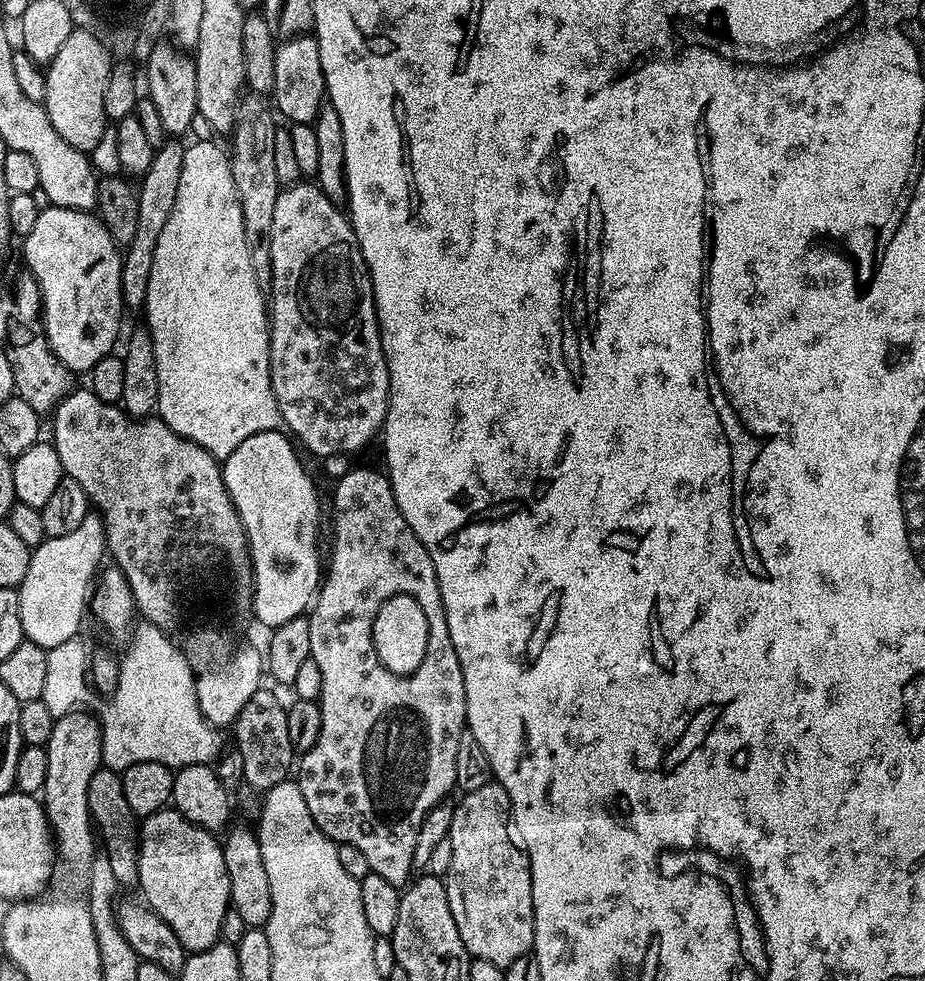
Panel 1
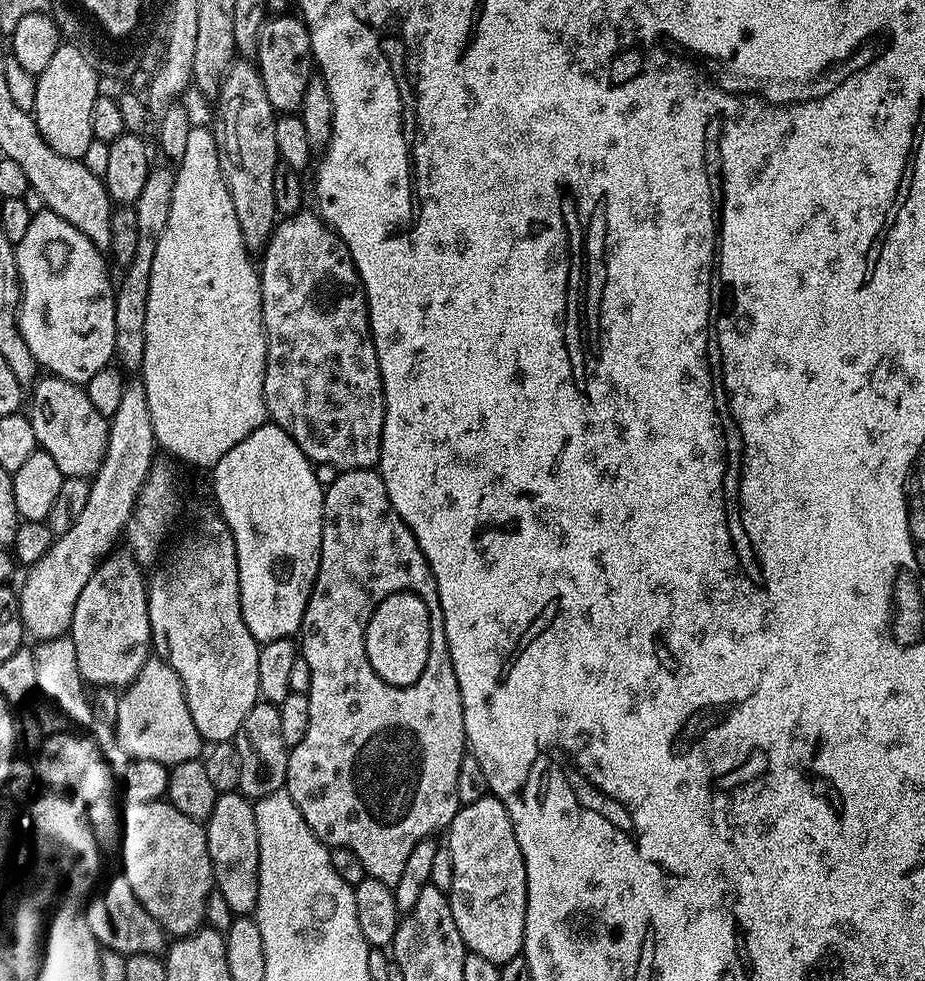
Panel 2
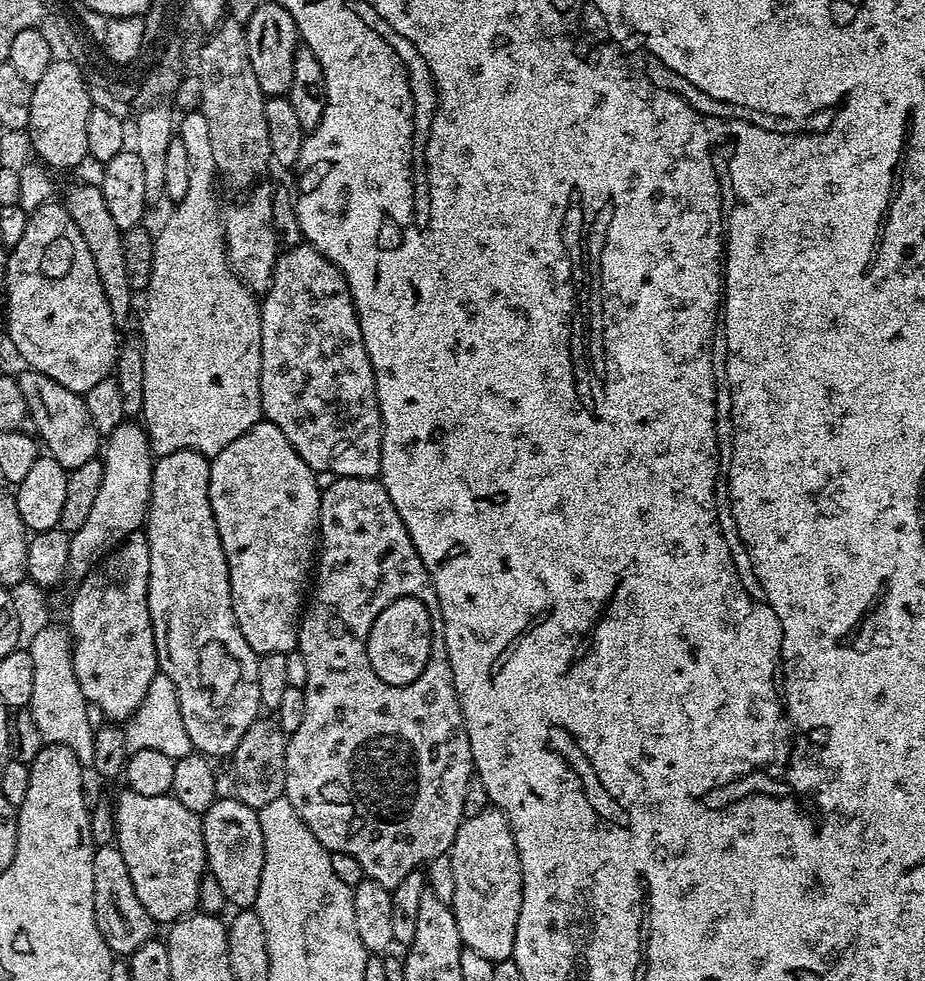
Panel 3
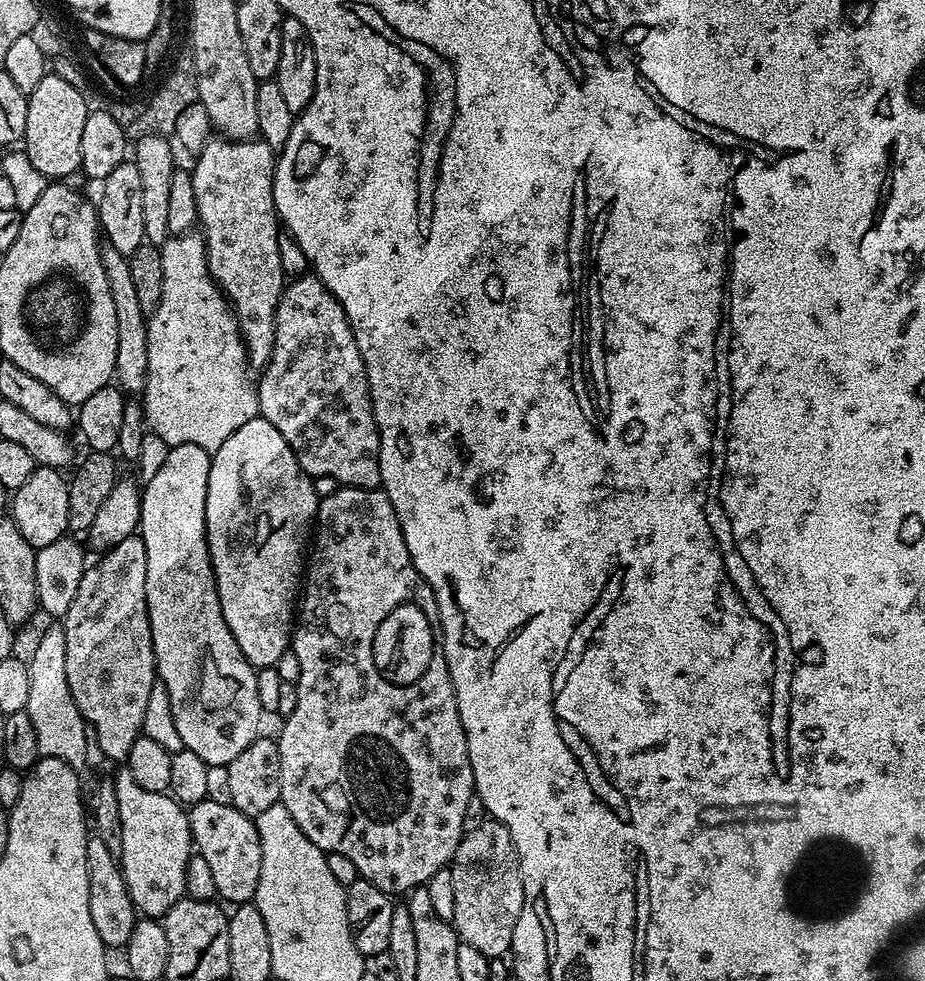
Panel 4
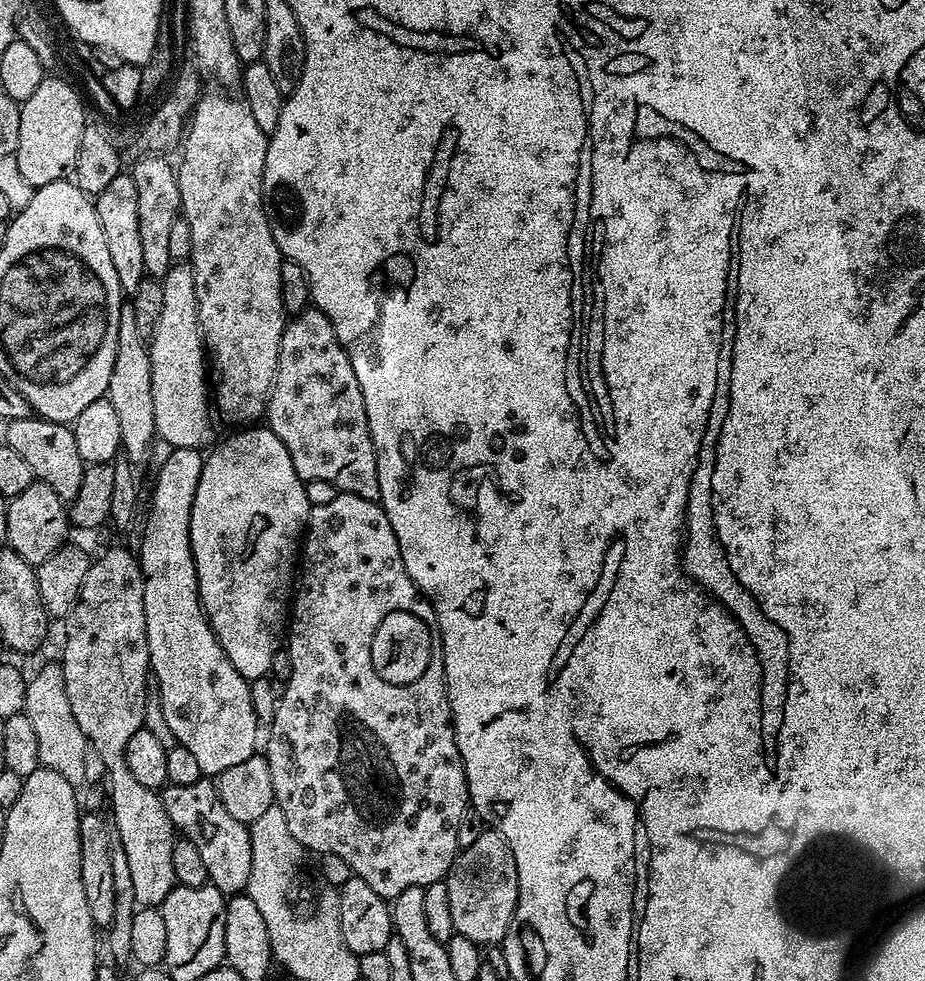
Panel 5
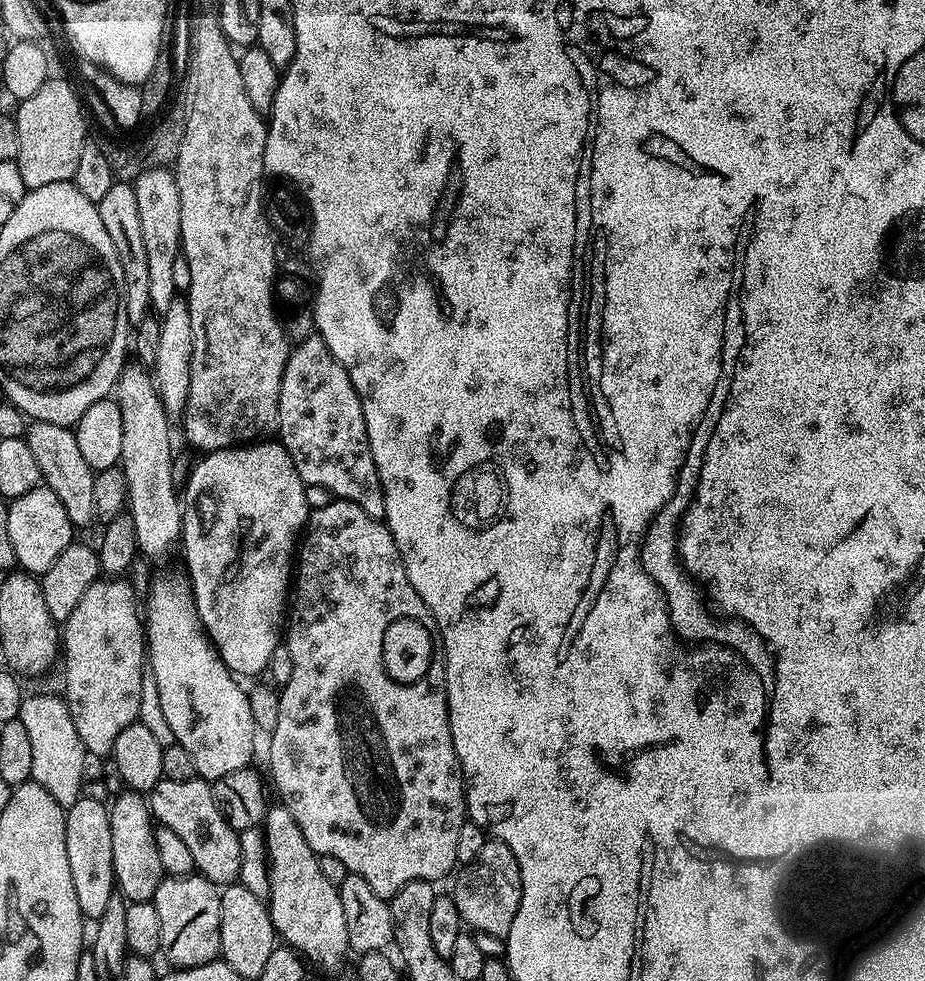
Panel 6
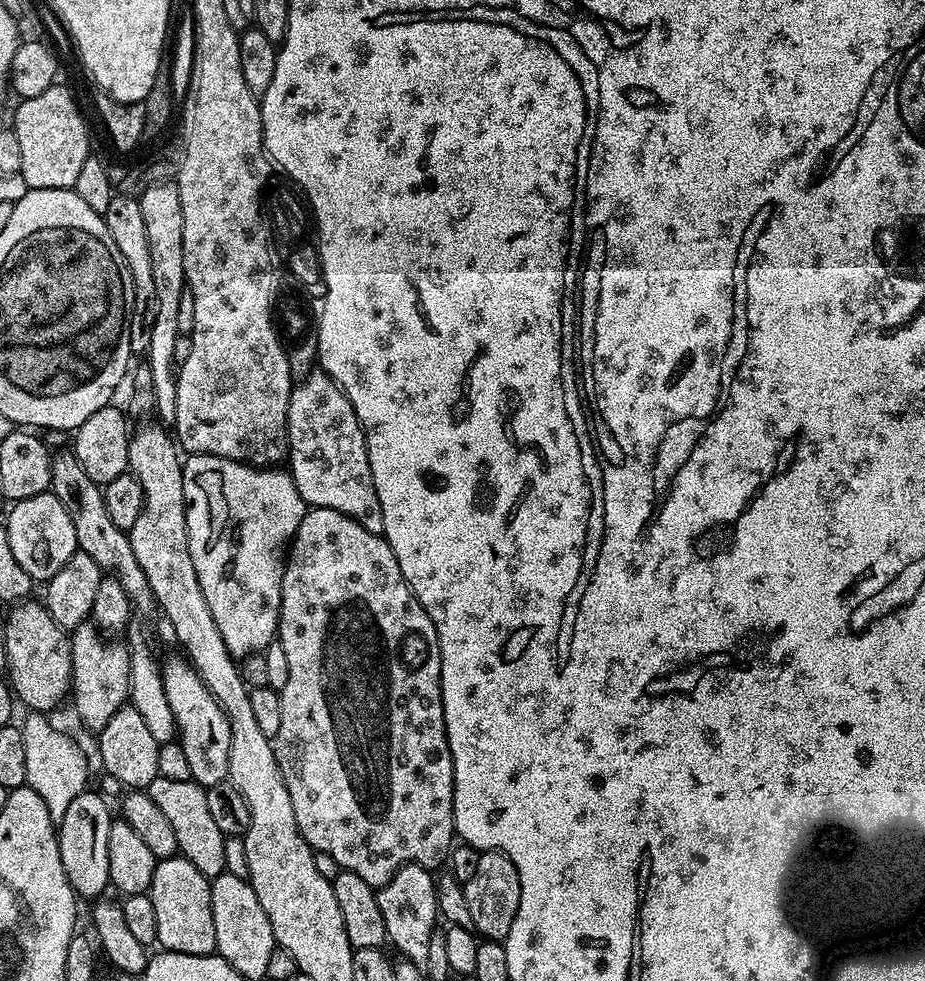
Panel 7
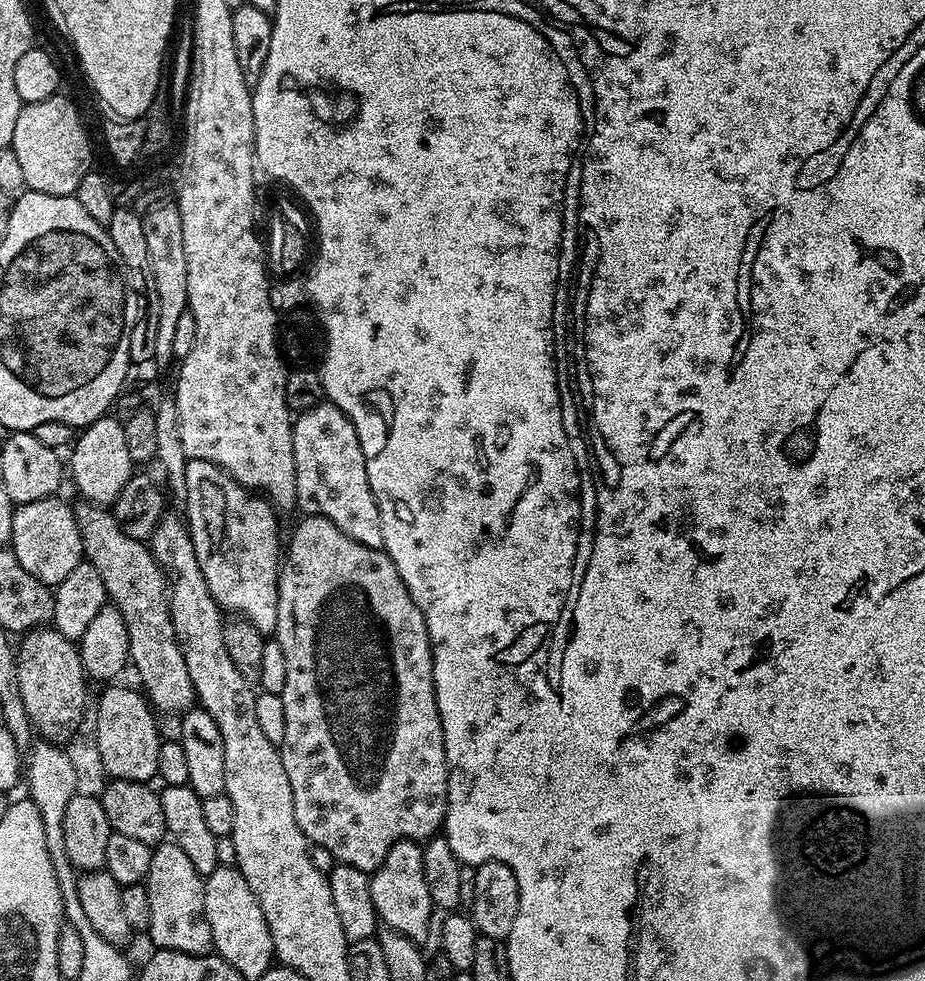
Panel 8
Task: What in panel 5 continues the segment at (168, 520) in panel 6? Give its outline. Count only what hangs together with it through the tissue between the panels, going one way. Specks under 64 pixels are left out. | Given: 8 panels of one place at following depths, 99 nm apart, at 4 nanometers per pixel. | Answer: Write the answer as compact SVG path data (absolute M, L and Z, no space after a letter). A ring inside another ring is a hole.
M131 302L120 305L118 322L118 350L114 354L114 370L110 370L110 386L106 399L112 403L118 413L118 422L122 425L122 450L133 465L140 463L148 456L152 440L157 439L154 422L154 390L150 382L149 341L138 330L138 321L134 318L134 306Z

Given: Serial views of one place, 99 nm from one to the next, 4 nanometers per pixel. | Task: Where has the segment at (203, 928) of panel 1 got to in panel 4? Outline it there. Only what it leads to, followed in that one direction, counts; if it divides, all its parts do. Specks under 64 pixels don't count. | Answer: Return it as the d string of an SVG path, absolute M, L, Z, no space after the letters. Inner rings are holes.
M126 770L114 776L122 822L122 854L118 857L124 885L137 913L162 918L186 896L186 866L194 854L188 812L171 795L142 790Z

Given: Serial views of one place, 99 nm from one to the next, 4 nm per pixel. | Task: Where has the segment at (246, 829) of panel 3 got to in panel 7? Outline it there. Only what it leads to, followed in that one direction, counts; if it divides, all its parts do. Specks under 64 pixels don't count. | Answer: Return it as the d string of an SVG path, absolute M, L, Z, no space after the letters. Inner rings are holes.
M156 776L154 782L148 784L146 791L161 808L162 814L170 818L170 827L178 838L179 855L194 862L194 866L198 866L203 876L221 876L226 871L225 836L222 830L218 830L218 825L214 823L214 818L206 807L206 789L193 779L186 782L170 782L170 778Z

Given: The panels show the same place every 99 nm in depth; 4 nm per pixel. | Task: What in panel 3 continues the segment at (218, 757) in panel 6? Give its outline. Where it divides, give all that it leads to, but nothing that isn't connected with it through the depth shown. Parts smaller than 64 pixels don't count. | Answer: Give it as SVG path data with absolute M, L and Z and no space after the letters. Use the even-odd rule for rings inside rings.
M174 450L174 454L159 457L152 465L152 502L148 505L146 521L150 546L148 609L154 630L156 662L163 676L174 682L182 726L186 726L186 734L190 734L193 749L201 756L228 758L238 742L242 742L242 734L250 730L262 712L258 694L260 656L250 642L246 642L234 614L228 563L208 497L211 469L209 457L194 450Z

